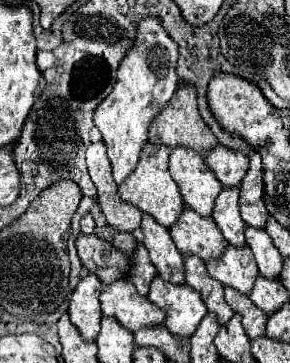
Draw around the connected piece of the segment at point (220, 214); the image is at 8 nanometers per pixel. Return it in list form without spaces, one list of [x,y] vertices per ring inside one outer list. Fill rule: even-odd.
[[[234,186],[222,188],[222,192],[216,198],[212,218],[218,224],[218,228],[222,230],[228,244],[244,246],[244,226],[246,224],[238,212],[238,194],[240,194],[240,190]]]

